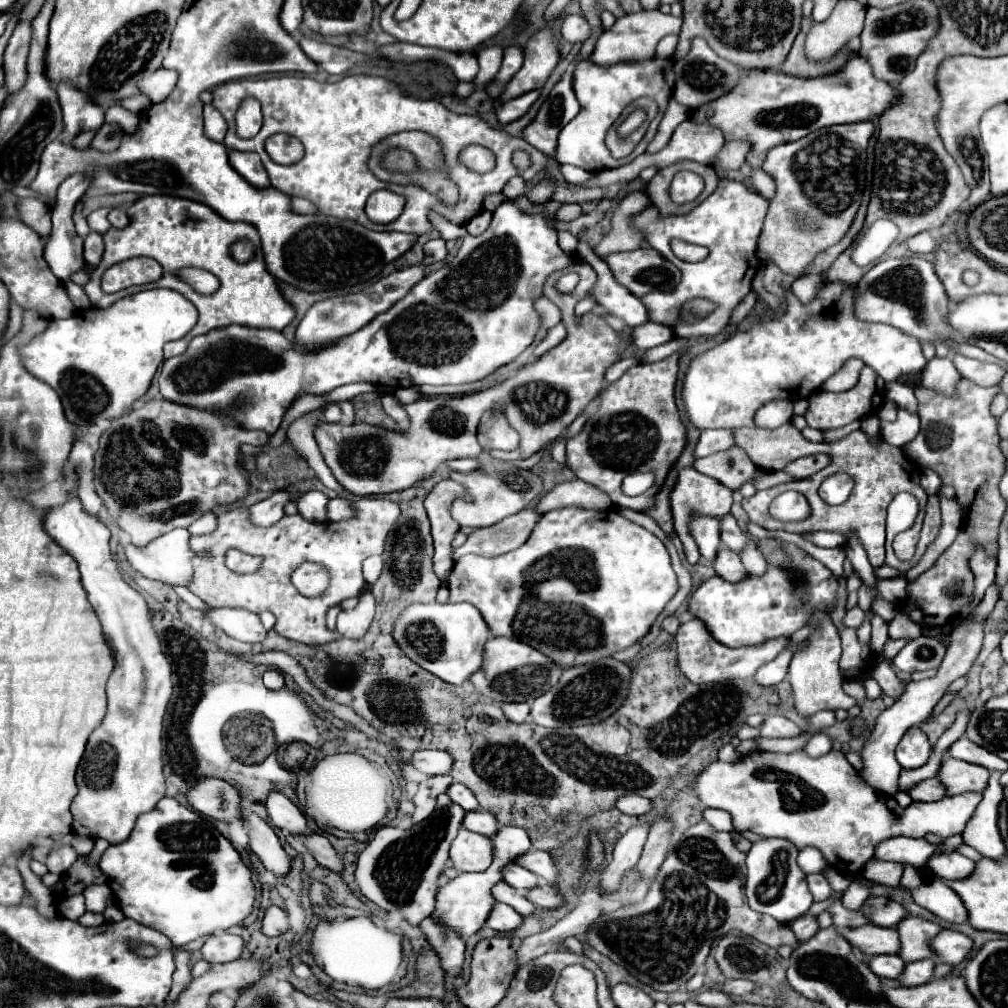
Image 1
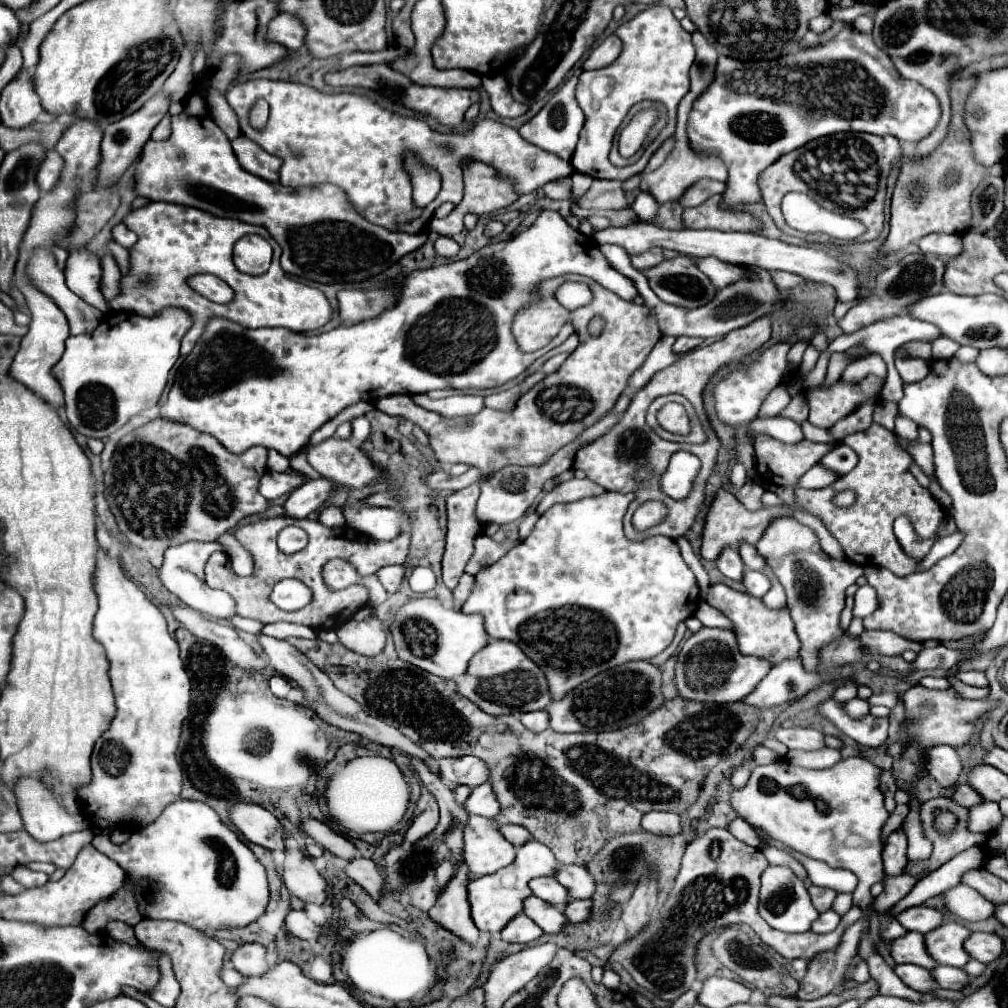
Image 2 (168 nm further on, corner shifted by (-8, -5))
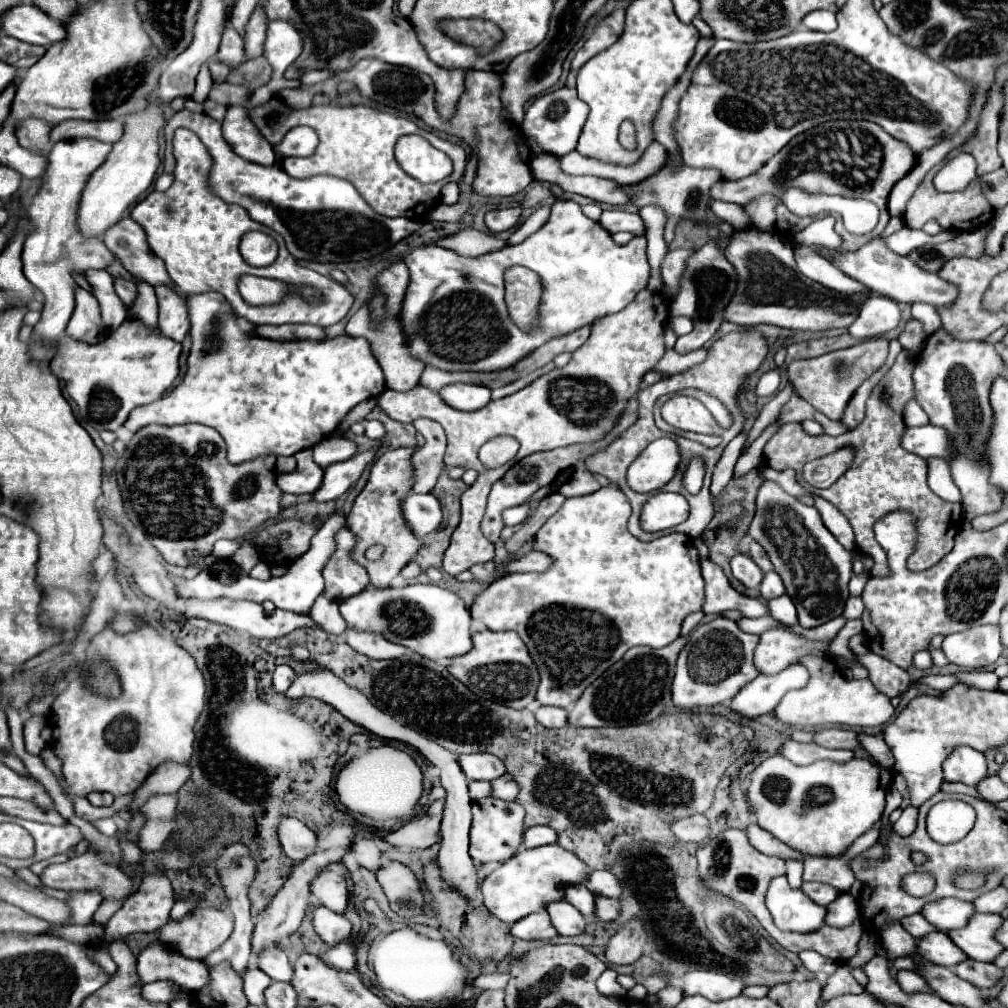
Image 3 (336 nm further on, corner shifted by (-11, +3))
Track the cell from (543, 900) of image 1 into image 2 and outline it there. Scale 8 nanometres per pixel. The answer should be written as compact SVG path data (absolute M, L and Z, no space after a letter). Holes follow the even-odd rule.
M572 900L570 906L564 908L564 914L568 916L570 922L578 924L578 922L586 922L590 918L590 908L592 908L590 900Z

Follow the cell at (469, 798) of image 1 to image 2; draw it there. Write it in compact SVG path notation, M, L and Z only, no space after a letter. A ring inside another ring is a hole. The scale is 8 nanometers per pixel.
M488 782L472 790L466 808L470 814L480 814L486 818L496 818L500 814L500 802Z

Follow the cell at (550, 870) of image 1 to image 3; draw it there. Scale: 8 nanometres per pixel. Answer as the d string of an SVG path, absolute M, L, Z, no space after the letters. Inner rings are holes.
M591 870L589 878L583 882L587 890L593 890L595 896L611 896L617 898L621 894L621 886L617 878L609 870Z

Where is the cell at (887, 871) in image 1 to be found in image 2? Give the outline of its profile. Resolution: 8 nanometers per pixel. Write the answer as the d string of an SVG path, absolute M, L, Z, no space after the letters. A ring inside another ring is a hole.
M896 830L888 836L882 850L882 861L886 874L900 874L906 866L907 837L902 830Z

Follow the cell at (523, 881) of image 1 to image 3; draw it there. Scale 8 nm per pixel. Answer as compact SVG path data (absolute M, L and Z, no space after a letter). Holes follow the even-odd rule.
M581 884L581 886L565 886L565 900L573 904L585 918L593 918L593 894Z

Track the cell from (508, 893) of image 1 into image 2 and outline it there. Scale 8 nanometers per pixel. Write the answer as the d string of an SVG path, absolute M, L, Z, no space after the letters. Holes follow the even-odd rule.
M536 896L526 898L524 914L530 916L546 934L558 934L568 924L568 918L564 916L564 912L560 908L550 906L548 902L542 902Z

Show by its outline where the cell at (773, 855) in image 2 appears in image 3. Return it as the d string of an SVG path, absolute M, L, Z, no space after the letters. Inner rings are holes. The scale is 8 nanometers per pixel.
M785 860L787 864L787 878L791 886L801 886L801 874L803 874L803 862L801 860Z

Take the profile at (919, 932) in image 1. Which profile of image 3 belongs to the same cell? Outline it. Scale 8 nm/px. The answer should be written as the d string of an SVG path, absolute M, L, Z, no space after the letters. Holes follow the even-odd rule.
M973 914L967 926L949 930L947 936L967 954L967 958L993 962L993 958L1003 952L1003 946L993 938L993 932L1001 926L1001 922L1003 918L999 914Z

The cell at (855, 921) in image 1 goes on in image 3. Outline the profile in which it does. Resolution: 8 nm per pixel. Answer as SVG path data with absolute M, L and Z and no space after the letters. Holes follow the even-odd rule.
M913 914L911 918L901 918L901 926L913 936L913 938L921 938L929 932L933 932L935 928L921 916L921 914Z

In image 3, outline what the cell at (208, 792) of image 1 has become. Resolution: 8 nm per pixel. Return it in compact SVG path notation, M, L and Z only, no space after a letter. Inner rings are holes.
M281 816L277 824L277 838L279 838L283 852L295 862L319 850L315 834L297 818Z

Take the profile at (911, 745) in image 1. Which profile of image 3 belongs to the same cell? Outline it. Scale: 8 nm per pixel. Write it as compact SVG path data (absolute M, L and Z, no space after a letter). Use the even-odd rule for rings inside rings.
M957 746L943 762L943 778L947 782L963 782L975 786L987 776L985 756L969 746Z

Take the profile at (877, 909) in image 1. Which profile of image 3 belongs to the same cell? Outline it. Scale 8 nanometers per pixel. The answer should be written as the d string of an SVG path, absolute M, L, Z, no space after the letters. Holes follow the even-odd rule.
M941 898L939 902L929 902L921 910L925 920L941 932L965 926L967 920L973 916L973 912L975 908L971 902L963 902L957 898Z

